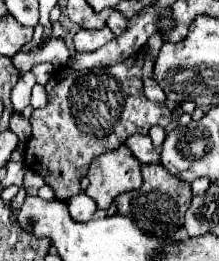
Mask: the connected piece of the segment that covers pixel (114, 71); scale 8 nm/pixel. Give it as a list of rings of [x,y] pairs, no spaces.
[[[118,64],[108,68],[80,70],[80,72],[64,66],[64,68],[58,68],[48,80],[46,84],[48,104],[44,108],[34,110],[30,118],[32,136],[28,138],[28,144],[26,144],[24,162],[28,164],[30,170],[34,166],[34,170],[46,180],[48,186],[52,186],[52,190],[60,200],[72,198],[80,192],[80,180],[88,174],[90,164],[96,156],[116,150],[132,134],[148,134],[152,126],[166,128],[170,124],[170,110],[166,108],[166,104],[150,102],[142,94],[142,84],[134,76],[130,76],[130,72],[132,68],[118,68]]]

